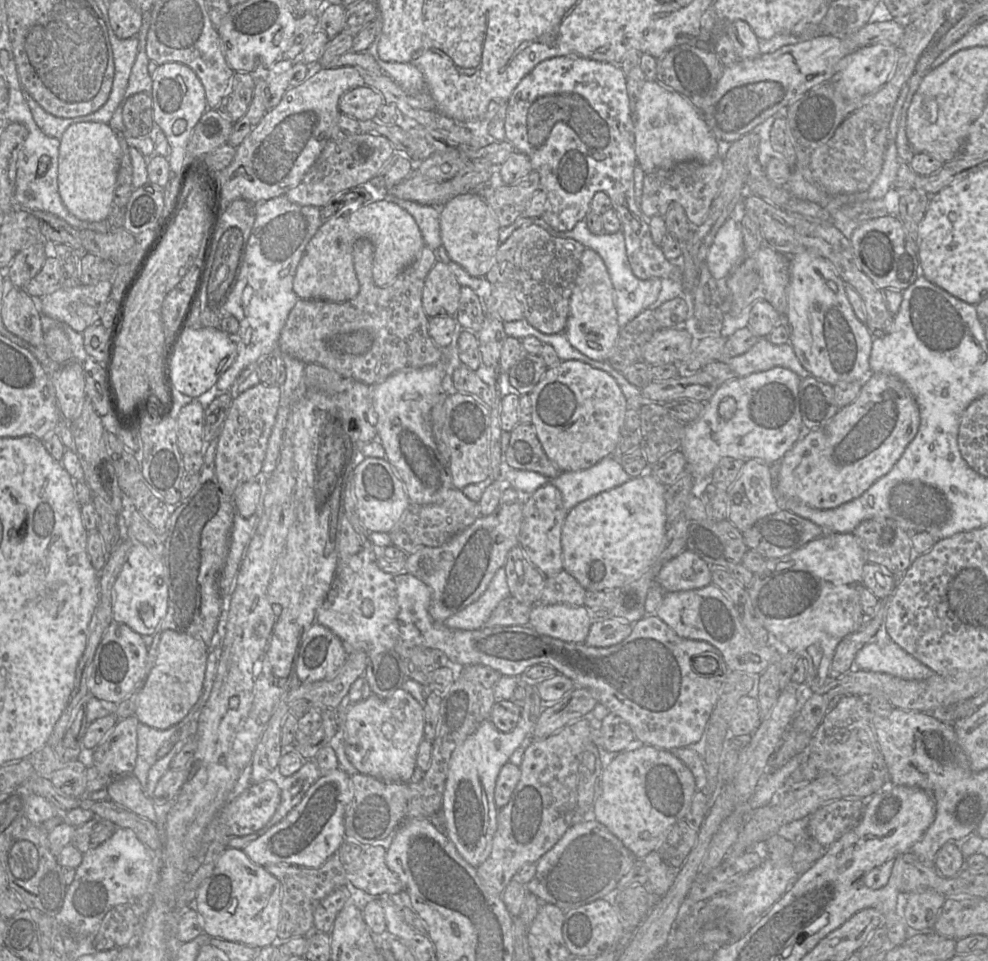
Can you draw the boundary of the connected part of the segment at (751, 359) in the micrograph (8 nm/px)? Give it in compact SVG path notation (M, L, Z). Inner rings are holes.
M768 337L761 338L746 353L728 358L725 363L736 372L738 377L775 367L787 368L801 378L811 376L801 365L790 343L775 345Z

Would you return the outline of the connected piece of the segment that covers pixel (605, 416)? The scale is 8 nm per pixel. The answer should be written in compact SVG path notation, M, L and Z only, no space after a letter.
M579 360L562 361L556 367L547 369L529 398L532 409L531 424L536 429L546 455L563 472L588 469L615 452L628 407L618 383L606 371Z

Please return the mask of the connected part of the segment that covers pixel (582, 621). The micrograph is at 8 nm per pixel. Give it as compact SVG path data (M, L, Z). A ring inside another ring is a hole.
M536 604L532 606L528 625L542 635L584 644L593 622L585 606Z

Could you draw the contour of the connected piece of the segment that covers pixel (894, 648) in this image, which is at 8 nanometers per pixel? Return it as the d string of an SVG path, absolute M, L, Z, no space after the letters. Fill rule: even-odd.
M884 629L857 652L853 670L881 672L906 680L925 680L936 674L895 643Z

